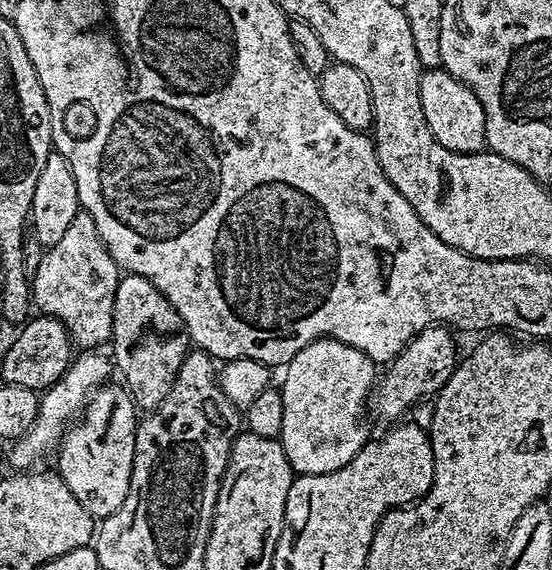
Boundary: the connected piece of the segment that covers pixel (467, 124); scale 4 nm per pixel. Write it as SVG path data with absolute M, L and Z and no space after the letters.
M434 66L422 73L419 78L421 90L421 110L425 110L425 122L429 122L429 130L433 130L433 138L445 146L445 150L453 150L461 154L473 154L482 152L487 148L487 135L485 134L485 110L465 86L463 80L459 80L453 74L449 74L446 68Z

